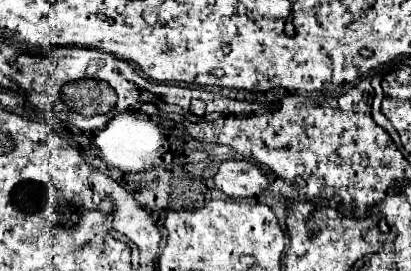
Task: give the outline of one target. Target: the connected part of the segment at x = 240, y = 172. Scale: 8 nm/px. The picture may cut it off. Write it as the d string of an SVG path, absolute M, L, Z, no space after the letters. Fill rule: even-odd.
M230 159L230 161L220 163L218 173L214 175L214 183L228 197L248 199L248 197L256 197L258 193L266 191L268 177L252 161Z

